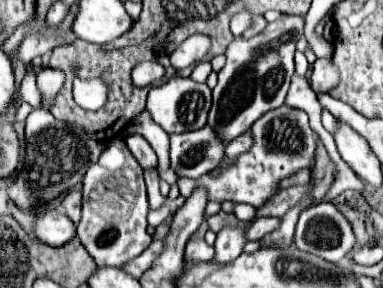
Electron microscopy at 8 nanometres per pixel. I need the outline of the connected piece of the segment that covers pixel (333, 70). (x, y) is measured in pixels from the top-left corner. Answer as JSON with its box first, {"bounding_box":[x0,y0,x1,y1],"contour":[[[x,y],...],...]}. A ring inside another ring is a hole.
{"bounding_box":[310,58,340,94],"contour":[[[318,58],[312,66],[312,74],[310,74],[310,84],[314,92],[322,92],[328,94],[330,90],[334,90],[340,82],[340,74],[338,68],[334,66],[332,58]]]}

